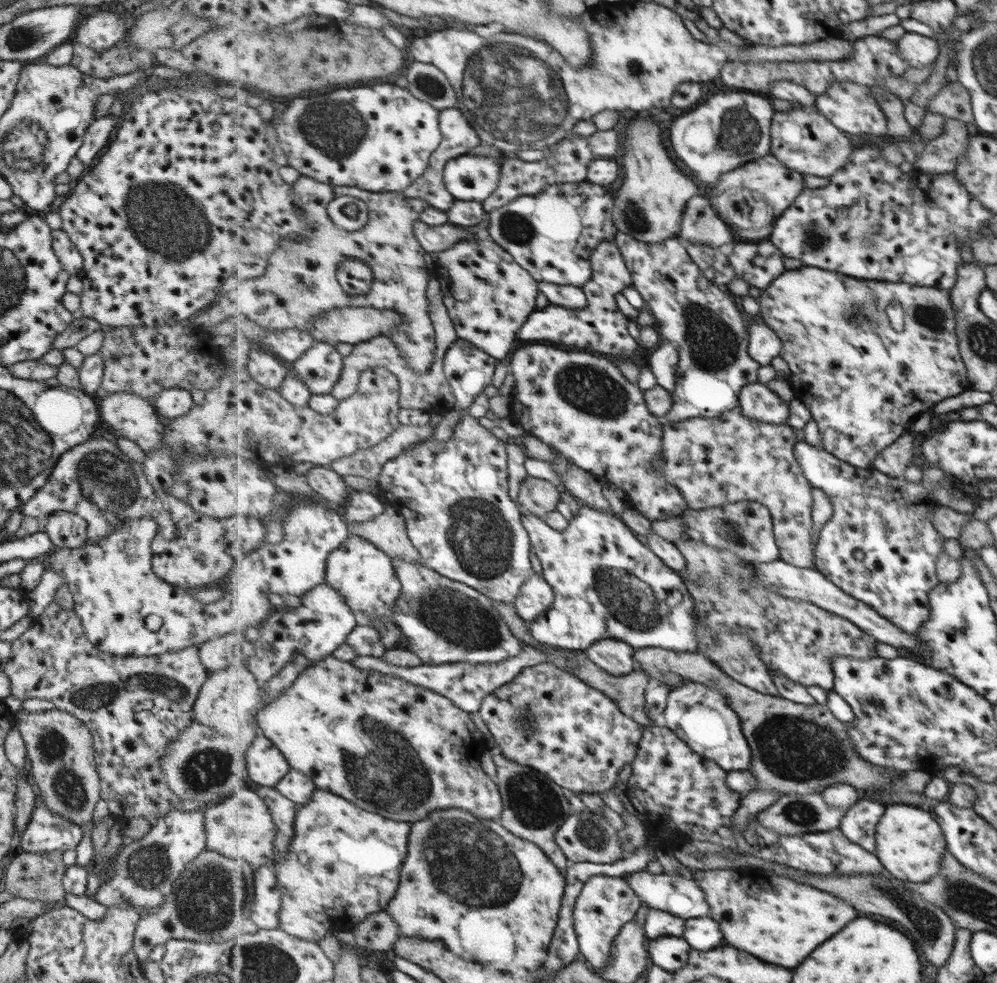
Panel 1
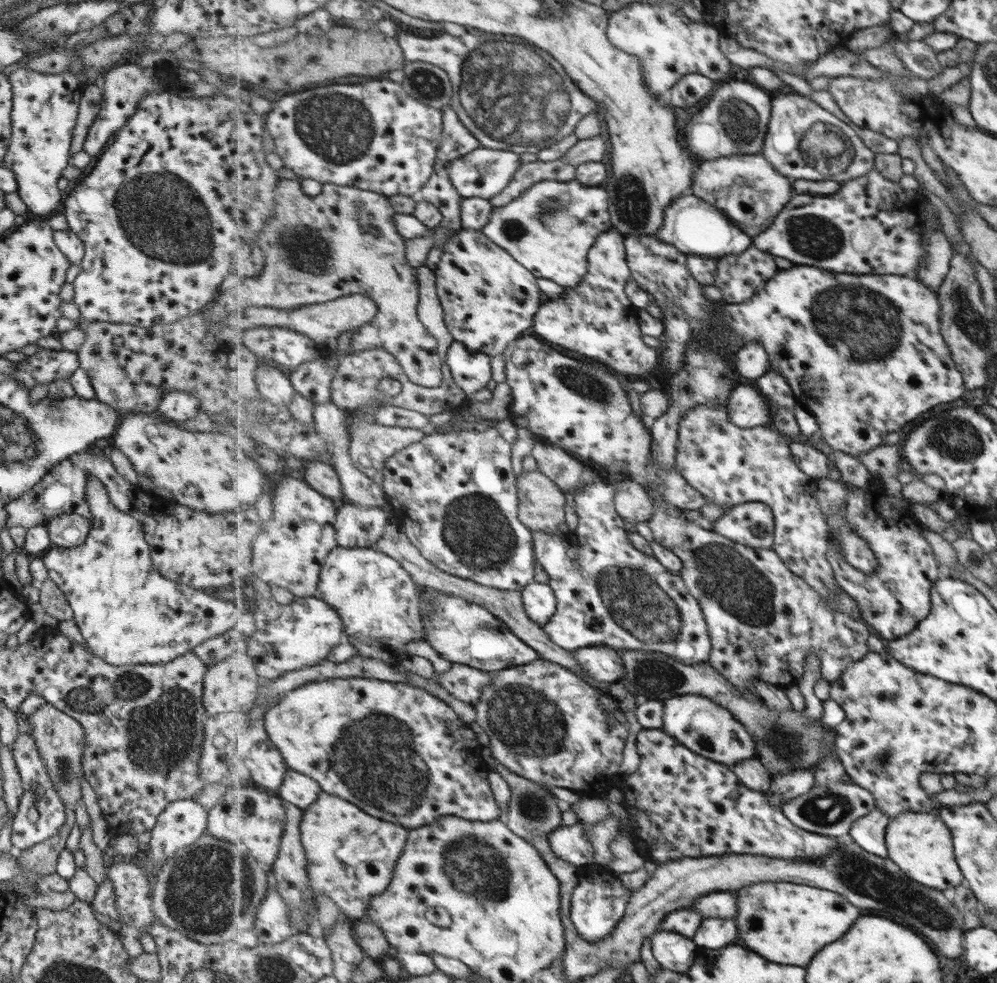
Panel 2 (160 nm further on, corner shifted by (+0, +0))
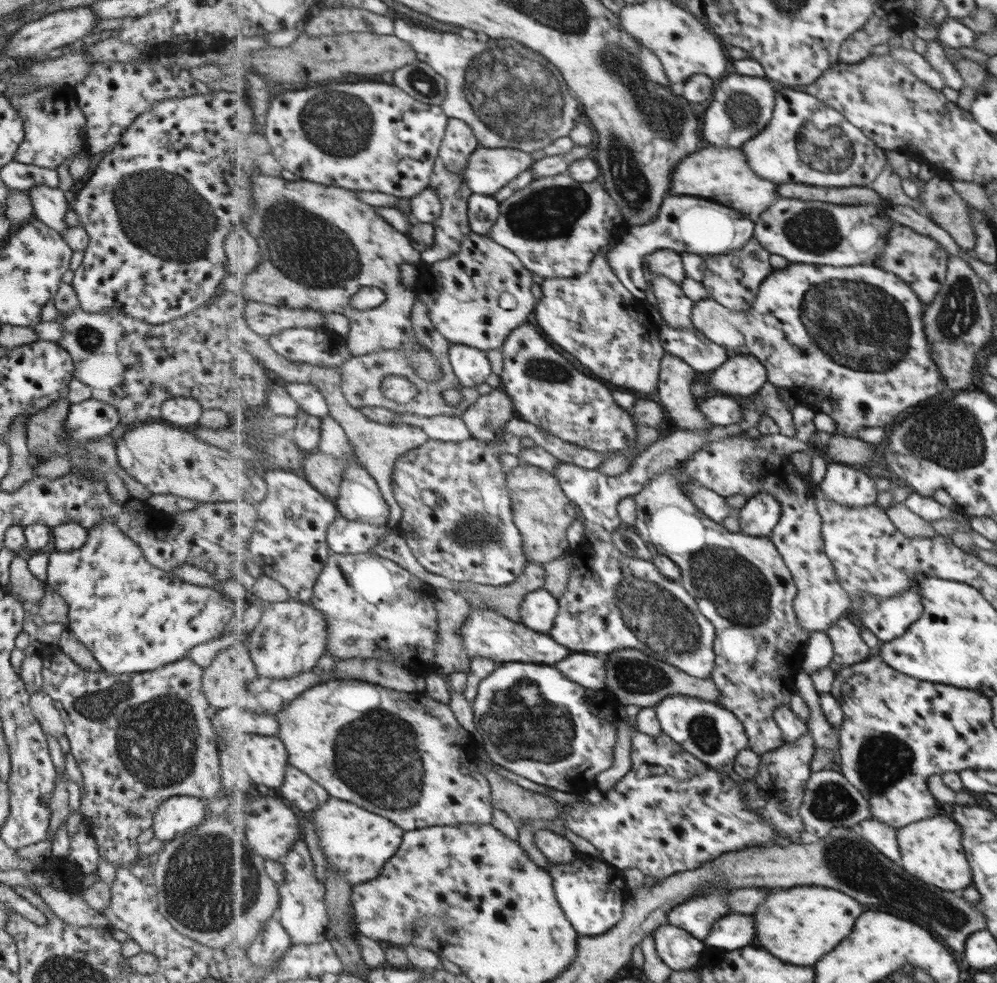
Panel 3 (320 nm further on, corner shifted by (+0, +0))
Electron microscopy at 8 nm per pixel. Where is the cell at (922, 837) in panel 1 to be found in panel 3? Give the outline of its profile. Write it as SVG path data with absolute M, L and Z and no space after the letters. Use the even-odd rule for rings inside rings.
M938 815L899 828L897 846L901 852L901 866L905 872L913 872L917 880L925 880L925 884L933 884L952 893L972 885L971 866L968 865L963 847L963 833L953 819Z

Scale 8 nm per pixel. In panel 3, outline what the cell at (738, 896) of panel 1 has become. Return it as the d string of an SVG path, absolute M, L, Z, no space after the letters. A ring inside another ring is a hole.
M801 885L783 890L779 894L771 894L771 892L777 892L777 890L770 891L767 904L761 904L761 908L753 914L757 918L756 925L759 928L755 935L757 944L760 948L769 948L768 951L777 958L787 960L794 965L815 966L825 954L835 950L835 946L841 944L853 932L857 918L863 914L863 906L855 898L821 885Z

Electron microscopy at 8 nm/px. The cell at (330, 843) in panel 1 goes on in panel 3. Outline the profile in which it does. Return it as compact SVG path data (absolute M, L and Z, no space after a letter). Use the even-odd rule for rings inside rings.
M331 797L329 802L325 802L317 811L307 816L317 826L319 844L327 856L329 866L337 874L341 874L343 880L349 881L351 886L377 880L386 864L393 859L404 843L406 832L401 826L388 817L367 812L365 808L347 800Z

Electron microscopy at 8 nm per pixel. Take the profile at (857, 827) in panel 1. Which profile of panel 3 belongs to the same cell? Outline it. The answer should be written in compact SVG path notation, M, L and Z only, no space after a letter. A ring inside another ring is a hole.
M873 818L864 820L858 827L861 836L877 847L885 856L891 860L899 860L899 850L897 850L897 830L895 828L875 820Z

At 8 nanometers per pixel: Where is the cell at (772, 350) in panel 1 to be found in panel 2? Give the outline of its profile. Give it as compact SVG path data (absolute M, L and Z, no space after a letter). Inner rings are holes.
M753 343L736 353L736 374L741 383L755 383L772 370L772 358L761 343Z

